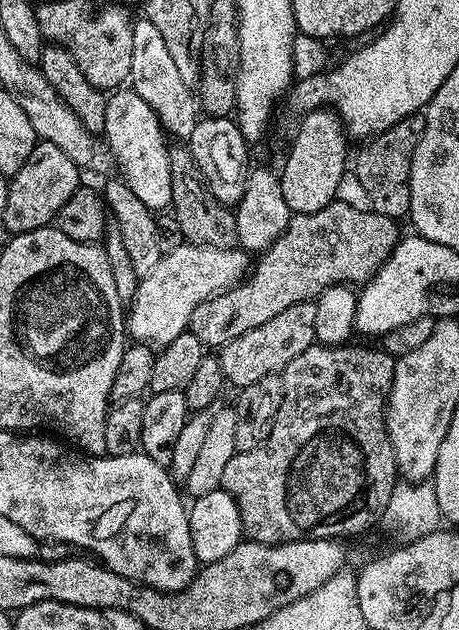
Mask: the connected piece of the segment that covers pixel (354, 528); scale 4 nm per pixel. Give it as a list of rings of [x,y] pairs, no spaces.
[[[314,344],[307,348],[307,352],[299,352],[291,364],[287,364],[281,371],[281,383],[283,384],[283,404],[279,404],[279,412],[275,416],[275,424],[271,428],[271,436],[259,448],[243,450],[227,463],[227,469],[223,472],[221,489],[226,490],[235,500],[241,513],[241,528],[244,537],[250,542],[262,542],[263,544],[283,544],[284,542],[298,542],[304,538],[335,538],[348,539],[348,534],[361,534],[368,526],[373,526],[381,518],[382,526],[391,532],[396,541],[407,543],[425,535],[433,534],[440,529],[443,519],[439,508],[438,497],[432,483],[412,483],[405,479],[399,480],[397,473],[397,461],[395,452],[391,448],[389,433],[385,427],[385,407],[389,404],[389,393],[395,376],[395,359],[383,348],[372,350],[369,346],[323,346]]]

